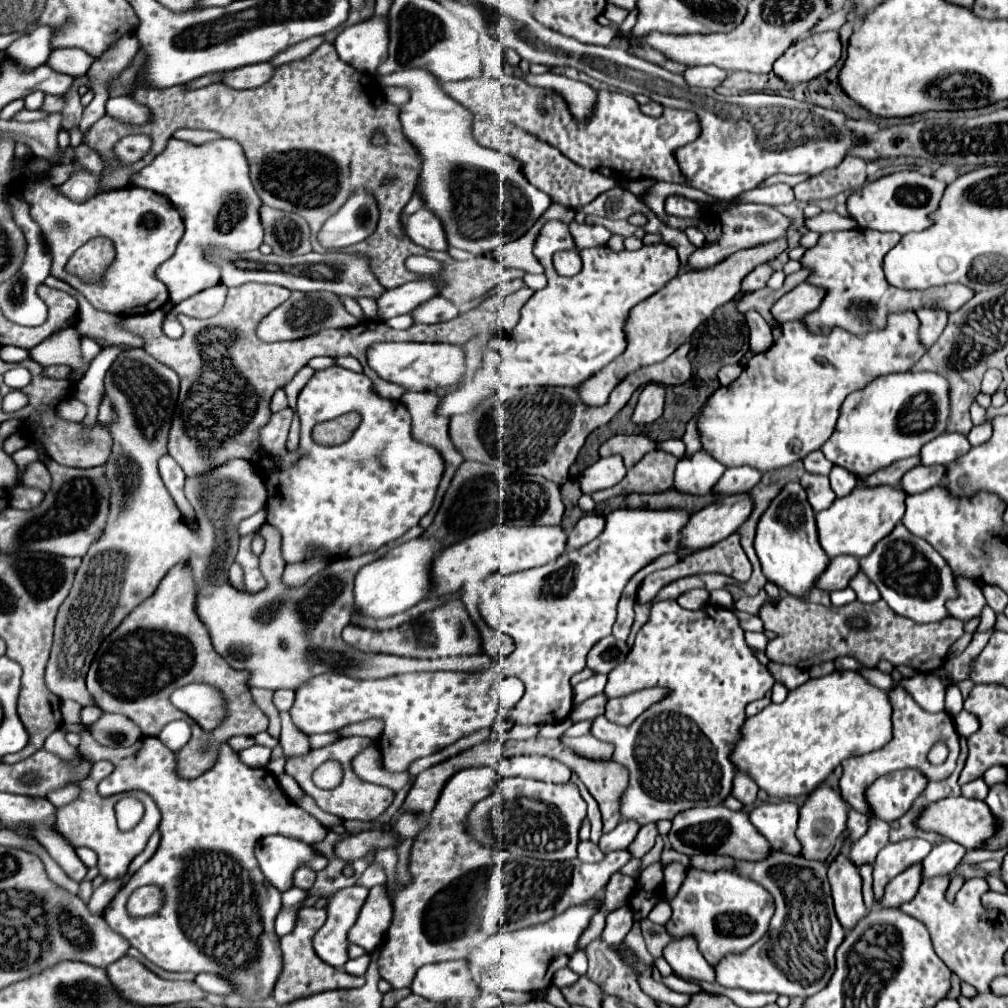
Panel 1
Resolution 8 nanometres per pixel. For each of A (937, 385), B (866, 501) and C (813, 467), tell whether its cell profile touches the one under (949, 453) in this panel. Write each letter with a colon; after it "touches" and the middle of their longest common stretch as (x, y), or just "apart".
A: touches (930, 441)
B: apart
C: apart

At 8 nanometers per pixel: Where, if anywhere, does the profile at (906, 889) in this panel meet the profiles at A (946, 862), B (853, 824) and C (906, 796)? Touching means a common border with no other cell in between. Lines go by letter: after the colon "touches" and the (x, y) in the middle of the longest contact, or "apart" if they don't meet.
A: touches (922, 870)
B: apart
C: apart

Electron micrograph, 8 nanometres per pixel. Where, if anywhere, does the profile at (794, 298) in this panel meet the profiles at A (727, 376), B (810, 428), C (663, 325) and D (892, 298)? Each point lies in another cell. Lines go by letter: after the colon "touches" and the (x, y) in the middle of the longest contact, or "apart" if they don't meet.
A: apart
B: touches (791, 320)
C: apart
D: touches (823, 298)

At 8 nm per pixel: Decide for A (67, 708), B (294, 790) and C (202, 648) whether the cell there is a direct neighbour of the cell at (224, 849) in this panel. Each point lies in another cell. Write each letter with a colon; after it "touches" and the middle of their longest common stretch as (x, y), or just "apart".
A: touches (71, 723)
B: touches (284, 791)
C: touches (204, 771)

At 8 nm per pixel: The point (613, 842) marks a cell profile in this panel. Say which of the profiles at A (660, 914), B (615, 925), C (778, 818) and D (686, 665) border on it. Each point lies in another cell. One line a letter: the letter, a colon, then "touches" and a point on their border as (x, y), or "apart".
A: apart
B: apart
C: apart
D: touches (632, 819)

